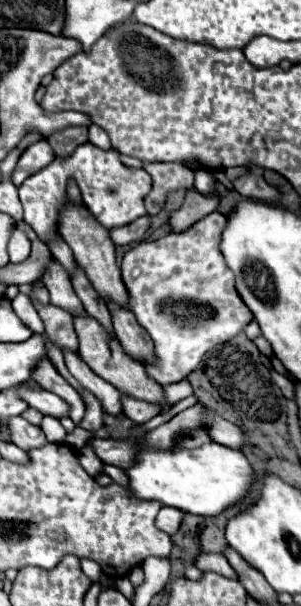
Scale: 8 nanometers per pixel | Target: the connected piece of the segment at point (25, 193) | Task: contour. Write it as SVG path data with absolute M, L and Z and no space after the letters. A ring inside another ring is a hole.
M83 143L73 151L71 157L55 159L51 165L25 179L19 187L19 199L25 209L25 223L29 223L43 241L49 241L57 235L59 209L63 205L63 199L67 197L65 187L69 179L77 181L85 205L105 229L121 227L147 215L143 199L151 191L151 175L145 169L125 167L113 149L103 151L91 143Z

